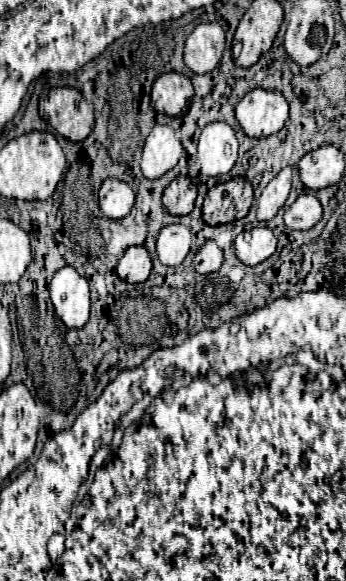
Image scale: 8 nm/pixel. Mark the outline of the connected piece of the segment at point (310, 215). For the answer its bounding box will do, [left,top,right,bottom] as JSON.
[283,195,321,229]

